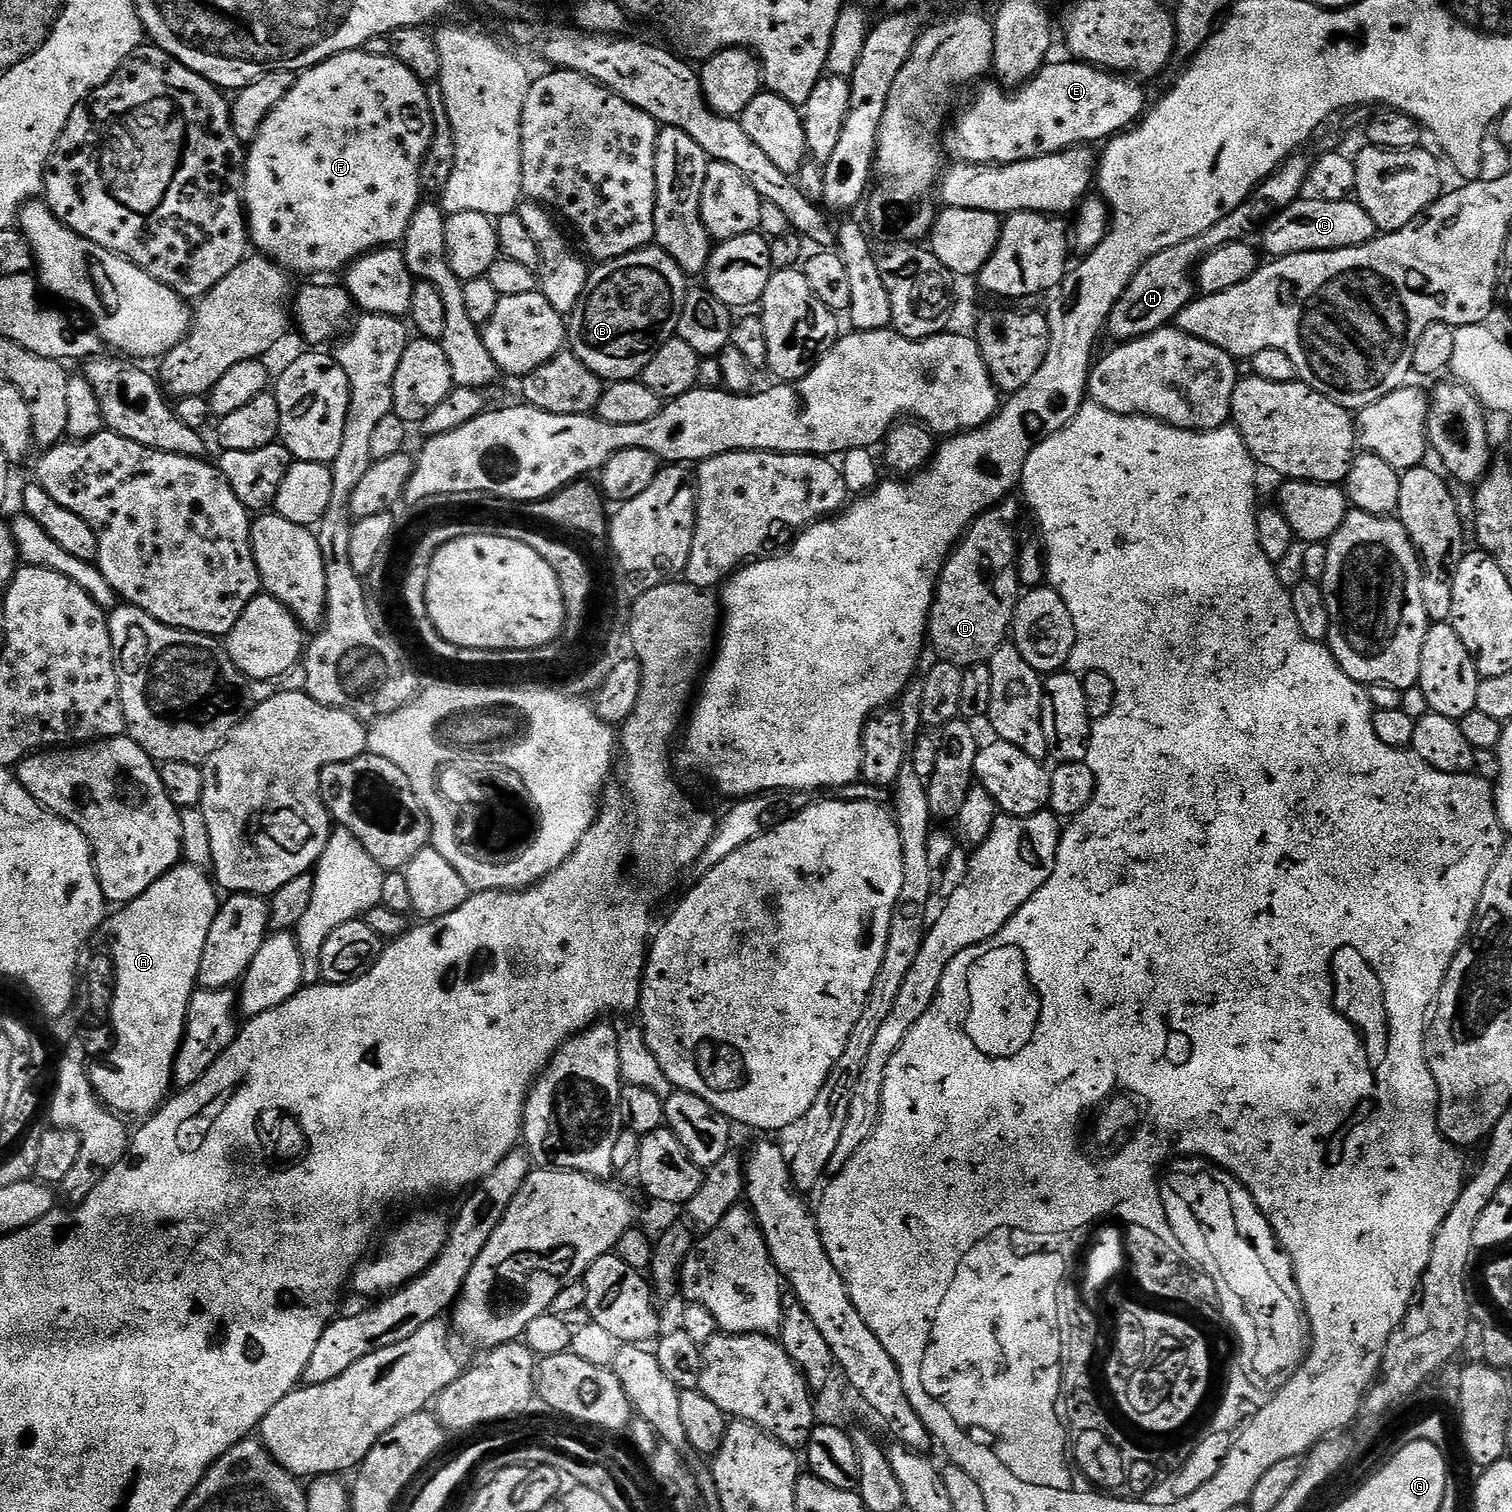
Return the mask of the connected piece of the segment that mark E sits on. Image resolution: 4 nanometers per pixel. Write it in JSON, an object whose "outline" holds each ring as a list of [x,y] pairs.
{"outline":[[[1049,63],[1019,90],[1005,90],[996,82],[981,83],[975,89],[977,92],[972,105],[961,114],[960,121],[952,128],[952,133],[949,136],[947,133],[947,151],[952,151],[956,155],[955,159],[965,164],[1026,162],[1055,152],[1064,152],[1068,148],[1092,146],[1095,145],[1095,140],[1107,141],[1133,127],[1143,117],[1146,111],[1144,92],[1135,79],[1094,68],[1091,64],[1067,63]]]}

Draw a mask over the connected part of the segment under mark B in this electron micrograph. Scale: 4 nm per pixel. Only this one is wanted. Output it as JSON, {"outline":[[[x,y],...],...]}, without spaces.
{"outline":[[[639,248],[625,256],[603,261],[588,273],[588,289],[566,320],[566,344],[578,359],[604,382],[634,380],[644,375],[644,367],[667,340],[676,336],[684,299],[690,291],[682,269],[660,248]]]}

